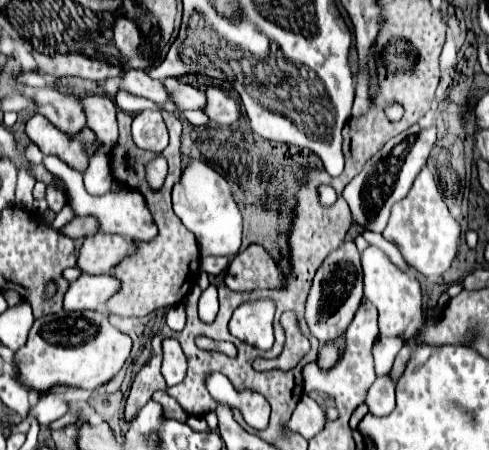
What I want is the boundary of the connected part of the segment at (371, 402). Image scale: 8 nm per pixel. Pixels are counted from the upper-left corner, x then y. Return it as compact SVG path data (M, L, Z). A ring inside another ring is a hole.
M380 375L370 385L364 403L368 405L368 413L387 415L394 409L394 381L390 375Z

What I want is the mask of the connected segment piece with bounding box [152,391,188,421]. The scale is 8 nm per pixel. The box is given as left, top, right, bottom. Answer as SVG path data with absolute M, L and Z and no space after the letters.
M156 391L152 399L158 401L158 403L164 407L164 413L168 413L168 417L178 419L178 421L186 421L186 419L188 419L188 415L184 413L184 409L180 407L178 401L168 395L166 391Z

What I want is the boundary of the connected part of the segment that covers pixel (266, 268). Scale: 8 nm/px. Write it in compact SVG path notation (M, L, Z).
M248 245L238 253L228 265L228 287L240 287L240 291L250 289L280 289L284 285L284 275L276 267L274 259L266 253L262 245Z

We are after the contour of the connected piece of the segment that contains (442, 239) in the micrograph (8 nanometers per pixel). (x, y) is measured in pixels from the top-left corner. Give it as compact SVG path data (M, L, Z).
M426 167L418 173L410 193L392 207L392 215L386 229L382 231L382 237L394 243L400 249L404 261L424 277L438 279L450 269L460 241L460 225L450 215L434 177Z

